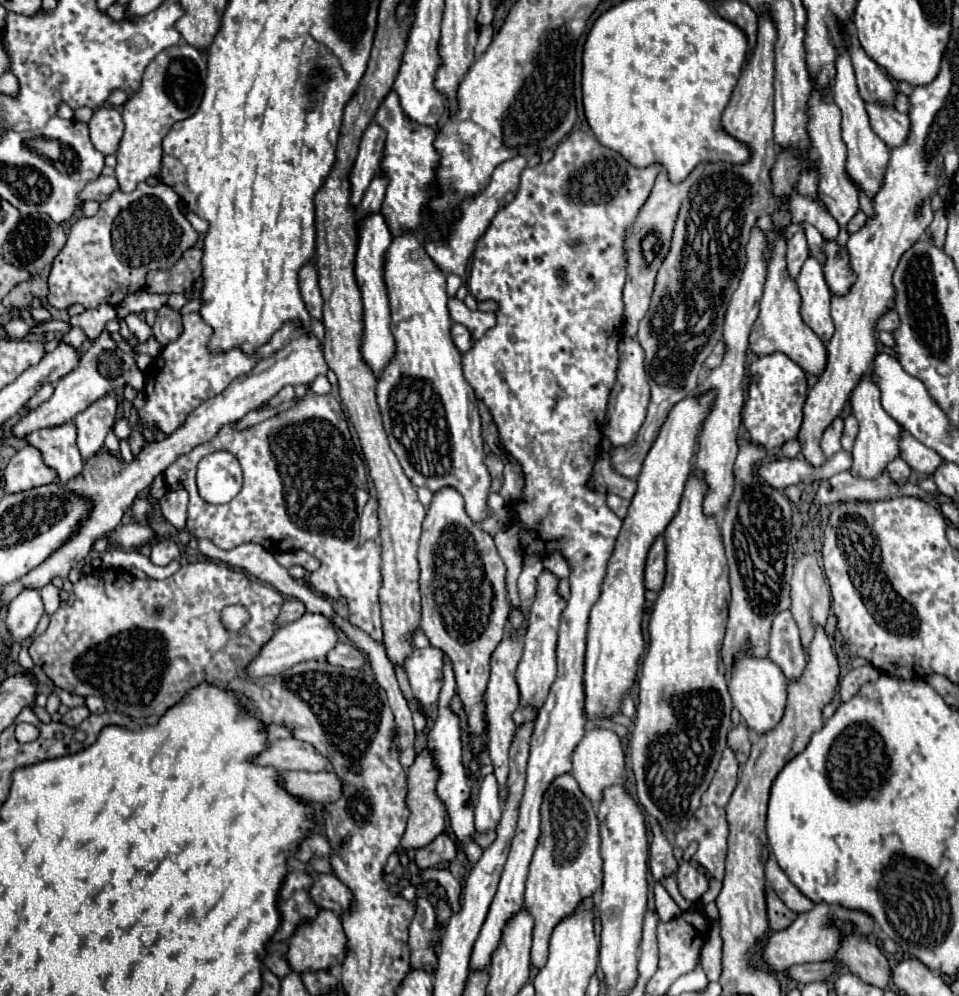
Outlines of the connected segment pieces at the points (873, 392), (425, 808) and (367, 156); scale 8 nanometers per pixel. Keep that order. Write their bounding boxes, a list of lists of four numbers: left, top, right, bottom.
[[850,371,900,479],[398,749,446,853],[350,125,386,207]]

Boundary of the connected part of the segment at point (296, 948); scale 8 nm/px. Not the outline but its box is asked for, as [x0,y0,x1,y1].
[286,909,346,973]

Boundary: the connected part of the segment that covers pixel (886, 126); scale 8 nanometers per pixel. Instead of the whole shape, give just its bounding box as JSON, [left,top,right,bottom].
[866,103,910,147]

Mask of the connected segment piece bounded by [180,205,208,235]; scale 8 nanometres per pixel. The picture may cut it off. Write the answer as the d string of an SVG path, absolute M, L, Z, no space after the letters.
M180 205L182 209L184 209L184 215L186 215L186 219L192 223L192 227L199 233L199 235L205 235L206 231L208 231L208 223L204 221L204 219L200 219L198 215L194 215L192 211L188 211L184 205Z

